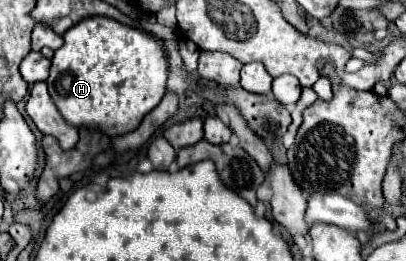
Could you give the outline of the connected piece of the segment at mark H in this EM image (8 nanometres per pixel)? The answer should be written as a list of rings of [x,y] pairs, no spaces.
[[[87,17],[81,25],[69,29],[63,39],[63,47],[59,47],[51,59],[51,75],[47,85],[57,111],[65,121],[69,121],[69,125],[99,129],[109,137],[119,137],[137,129],[141,119],[163,99],[167,91],[167,57],[159,41],[149,33],[121,25],[109,17]]]

